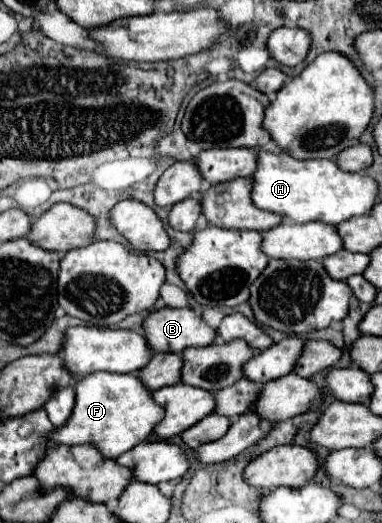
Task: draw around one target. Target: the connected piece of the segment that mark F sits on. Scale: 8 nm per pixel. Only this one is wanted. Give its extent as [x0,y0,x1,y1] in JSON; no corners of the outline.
[50,374,164,458]

